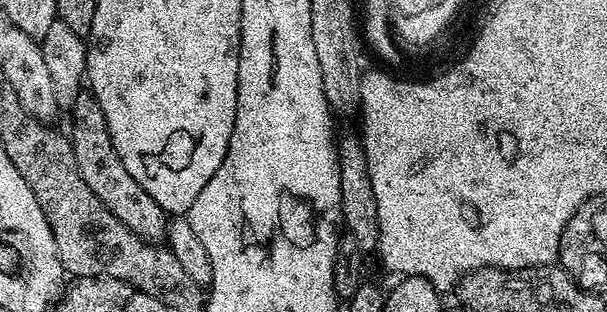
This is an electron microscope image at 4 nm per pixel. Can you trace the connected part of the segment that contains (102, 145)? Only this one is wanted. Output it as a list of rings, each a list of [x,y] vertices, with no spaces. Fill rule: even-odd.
[[[81,90],[70,108],[70,115],[74,161],[78,161],[78,173],[82,173],[82,181],[90,185],[94,197],[98,197],[98,201],[102,201],[102,205],[106,205],[106,209],[110,209],[110,213],[114,213],[114,217],[118,217],[118,221],[130,229],[130,233],[142,237],[148,243],[159,244],[167,236],[169,216],[162,205],[158,205],[158,201],[154,201],[154,197],[150,197],[150,193],[146,193],[146,189],[142,189],[142,185],[130,177],[126,165],[122,165],[122,157],[118,157],[114,149],[114,141],[110,141],[106,117],[102,117],[102,105],[98,105],[91,90]]]

